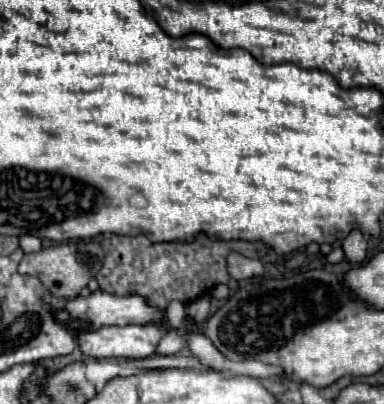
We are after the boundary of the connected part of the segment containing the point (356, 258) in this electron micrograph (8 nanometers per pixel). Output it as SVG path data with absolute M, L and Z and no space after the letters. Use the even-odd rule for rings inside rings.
M355 229L343 239L343 253L349 263L363 263L367 257L367 241L365 237Z

